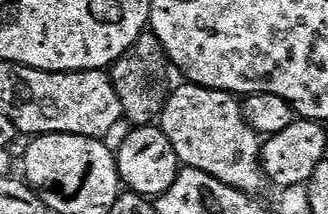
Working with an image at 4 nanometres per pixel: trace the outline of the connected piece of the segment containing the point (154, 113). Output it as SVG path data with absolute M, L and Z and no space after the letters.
M146 31L113 64L111 76L115 95L119 95L123 117L131 126L136 127L154 124L160 118L161 110L164 109L165 101L168 100L170 93L175 88L179 73L173 62L169 60L165 48L159 43L159 39L152 31Z

